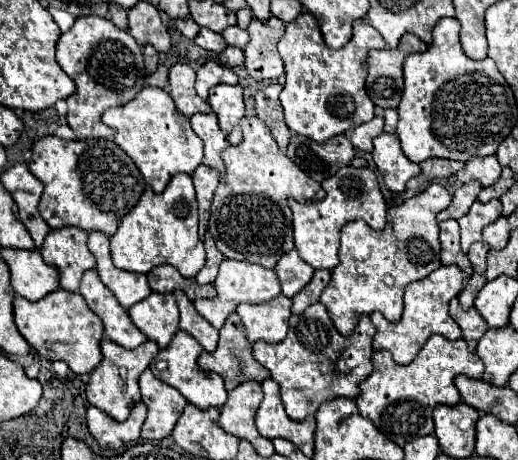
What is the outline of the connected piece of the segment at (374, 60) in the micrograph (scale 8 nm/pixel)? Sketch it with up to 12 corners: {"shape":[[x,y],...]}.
{"shape":[[418,36],[368,54],[366,92],[376,106],[396,108],[404,58],[426,52]]}

